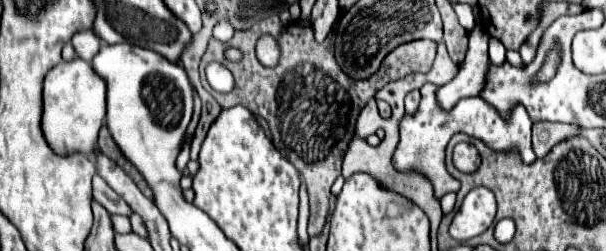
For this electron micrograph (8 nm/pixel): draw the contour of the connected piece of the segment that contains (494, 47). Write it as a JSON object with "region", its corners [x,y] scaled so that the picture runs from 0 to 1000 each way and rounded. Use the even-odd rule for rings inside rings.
{"region":[[[810,155],[810,163],[807,163],[807,243],[810,243],[814,259],[827,259],[827,251],[833,243],[833,187],[830,187],[830,171],[820,163],[820,155]]]}

